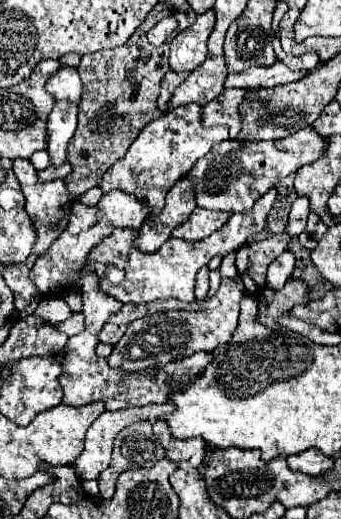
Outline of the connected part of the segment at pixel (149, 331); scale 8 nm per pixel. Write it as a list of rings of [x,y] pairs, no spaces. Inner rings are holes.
[[[223,278],[217,294],[203,306],[199,312],[187,310],[169,310],[153,314],[149,318],[139,318],[129,324],[123,338],[113,346],[109,360],[111,368],[121,368],[125,372],[139,372],[145,368],[161,368],[167,362],[187,358],[199,350],[215,350],[221,344],[227,344],[239,324],[239,300],[243,294],[241,278]]]

